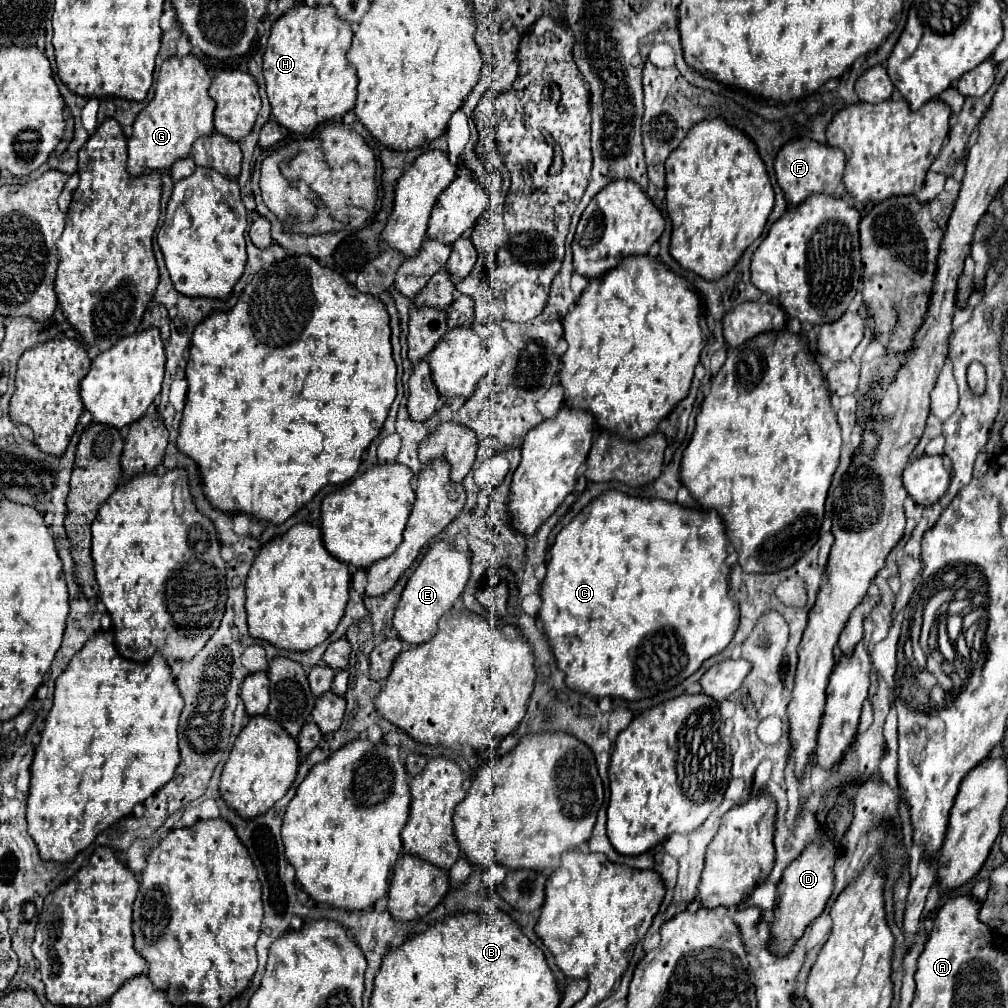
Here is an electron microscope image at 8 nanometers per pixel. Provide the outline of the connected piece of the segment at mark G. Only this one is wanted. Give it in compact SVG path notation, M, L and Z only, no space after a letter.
M192 54L184 58L172 56L162 64L154 98L138 114L132 126L132 136L128 138L126 168L132 176L142 176L152 170L170 172L176 160L190 156L190 148L198 138L214 132L214 102L208 96L210 80L206 66Z

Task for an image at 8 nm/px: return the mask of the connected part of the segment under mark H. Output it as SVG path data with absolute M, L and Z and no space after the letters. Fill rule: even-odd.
M298 4L280 16L270 32L266 54L264 54L264 84L276 122L294 134L312 134L316 126L330 120L340 120L354 108L358 76L348 64L346 52L352 42L352 28L340 20L332 6L306 6Z

